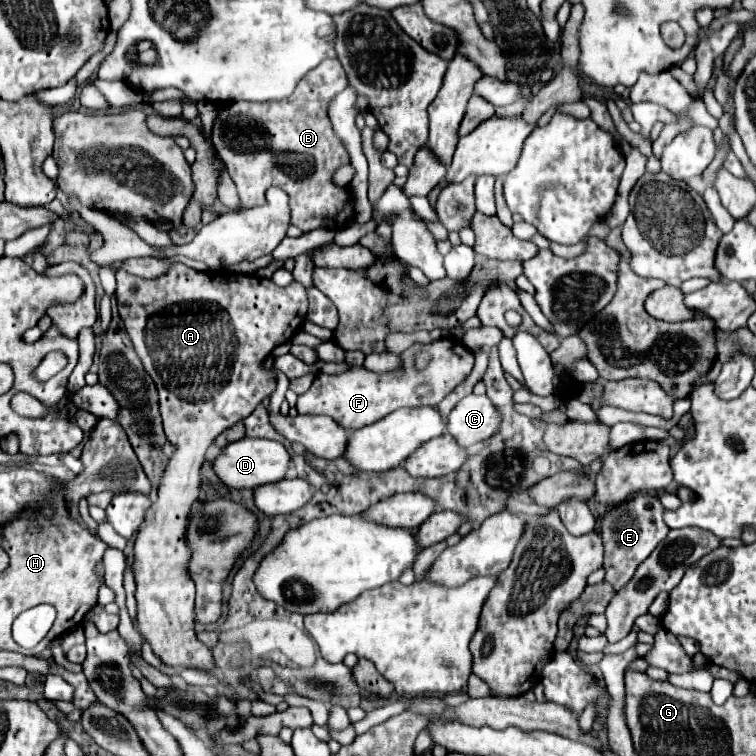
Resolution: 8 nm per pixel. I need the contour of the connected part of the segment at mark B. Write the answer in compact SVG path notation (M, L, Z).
M338 58L324 60L320 66L310 70L298 82L296 90L284 100L268 100L268 102L238 100L218 112L212 126L212 144L238 188L242 208L262 206L266 202L264 190L276 184L290 196L290 222L298 226L302 232L310 232L314 228L326 228L326 226L330 230L338 230L338 228L342 230L354 222L356 212L354 212L352 192L348 188L334 184L334 172L342 164L348 164L348 156L346 156L346 150L342 150L340 140L336 138L328 118L328 106L332 98L338 92L342 92L346 86L348 86L348 80L340 60Z

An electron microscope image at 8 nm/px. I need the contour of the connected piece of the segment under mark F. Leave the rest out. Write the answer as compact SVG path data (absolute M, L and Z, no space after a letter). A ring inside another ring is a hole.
M440 338L430 344L414 344L406 352L402 352L404 366L398 372L376 374L366 368L354 366L346 374L328 376L318 374L310 386L310 390L298 396L298 412L300 414L324 414L330 416L336 424L346 430L362 428L366 424L374 424L382 416L398 410L398 408L416 408L416 406L436 406L446 394L450 394L470 372L474 366L474 354L454 338ZM428 352L430 362L426 368L416 370L416 354Z

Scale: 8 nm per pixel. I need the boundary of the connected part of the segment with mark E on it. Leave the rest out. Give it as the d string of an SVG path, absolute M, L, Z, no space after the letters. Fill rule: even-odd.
M640 492L630 500L610 508L602 516L602 542L604 542L604 570L606 580L620 590L626 580L634 574L636 566L650 556L650 552L658 546L658 542L668 534L668 526L664 522L664 506L656 494Z

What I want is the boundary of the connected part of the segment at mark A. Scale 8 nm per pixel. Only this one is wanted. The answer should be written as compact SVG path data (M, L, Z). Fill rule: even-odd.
M172 264L170 270L156 280L132 276L122 268L116 270L116 300L132 344L158 388L164 432L168 440L176 444L176 452L170 456L160 482L156 504L148 508L134 544L136 556L132 568L136 576L138 602L136 628L162 664L210 672L214 668L212 650L202 644L194 632L194 582L188 574L190 546L186 542L190 508L200 498L200 468L206 462L206 450L212 440L252 414L264 398L272 396L276 388L276 372L266 370L264 360L276 346L288 342L302 328L308 312L306 290L298 282L282 288L268 278L252 274L200 272L184 264Z

